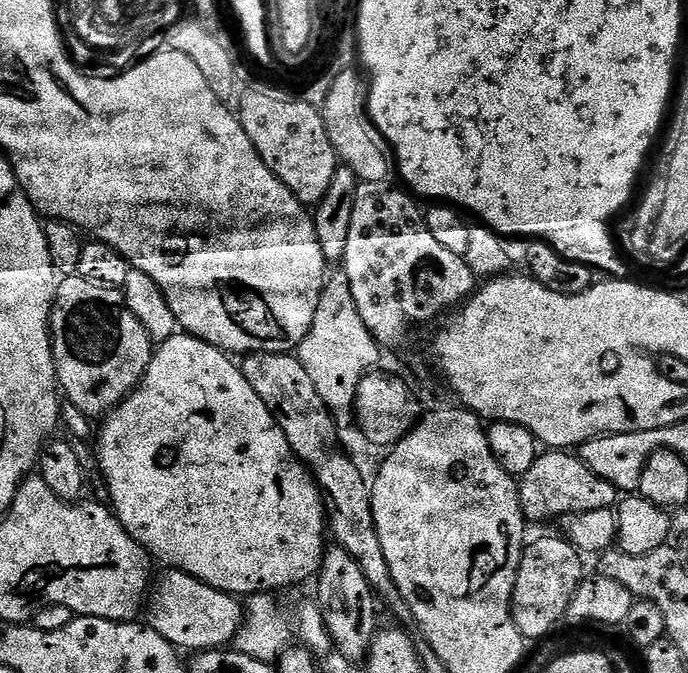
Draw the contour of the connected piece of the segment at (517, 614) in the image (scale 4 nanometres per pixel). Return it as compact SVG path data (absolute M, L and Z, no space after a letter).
M544 536L527 545L524 557L518 566L518 578L512 595L512 617L523 634L525 641L540 640L556 628L559 620L568 615L570 598L578 590L580 581L585 579L582 554L567 540L556 536Z

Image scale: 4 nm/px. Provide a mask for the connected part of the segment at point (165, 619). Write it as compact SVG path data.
M165 569L162 574L146 602L146 622L150 628L177 649L188 648L191 652L219 649L235 639L243 623L243 607L235 597L176 569Z

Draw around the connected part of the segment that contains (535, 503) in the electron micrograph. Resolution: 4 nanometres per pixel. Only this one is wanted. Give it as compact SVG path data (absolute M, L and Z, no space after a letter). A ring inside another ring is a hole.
M548 450L537 455L534 466L519 477L520 505L525 517L532 520L556 520L577 512L612 508L617 503L616 487L606 478L598 478L580 461L579 455L568 450Z

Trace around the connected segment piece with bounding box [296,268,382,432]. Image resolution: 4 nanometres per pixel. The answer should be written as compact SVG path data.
M342 268L333 269L328 274L319 306L321 309L315 312L314 322L297 348L296 357L305 367L306 374L313 379L318 394L335 420L337 431L344 432L355 427L358 386L362 378L379 365L382 350L354 307L350 280Z

